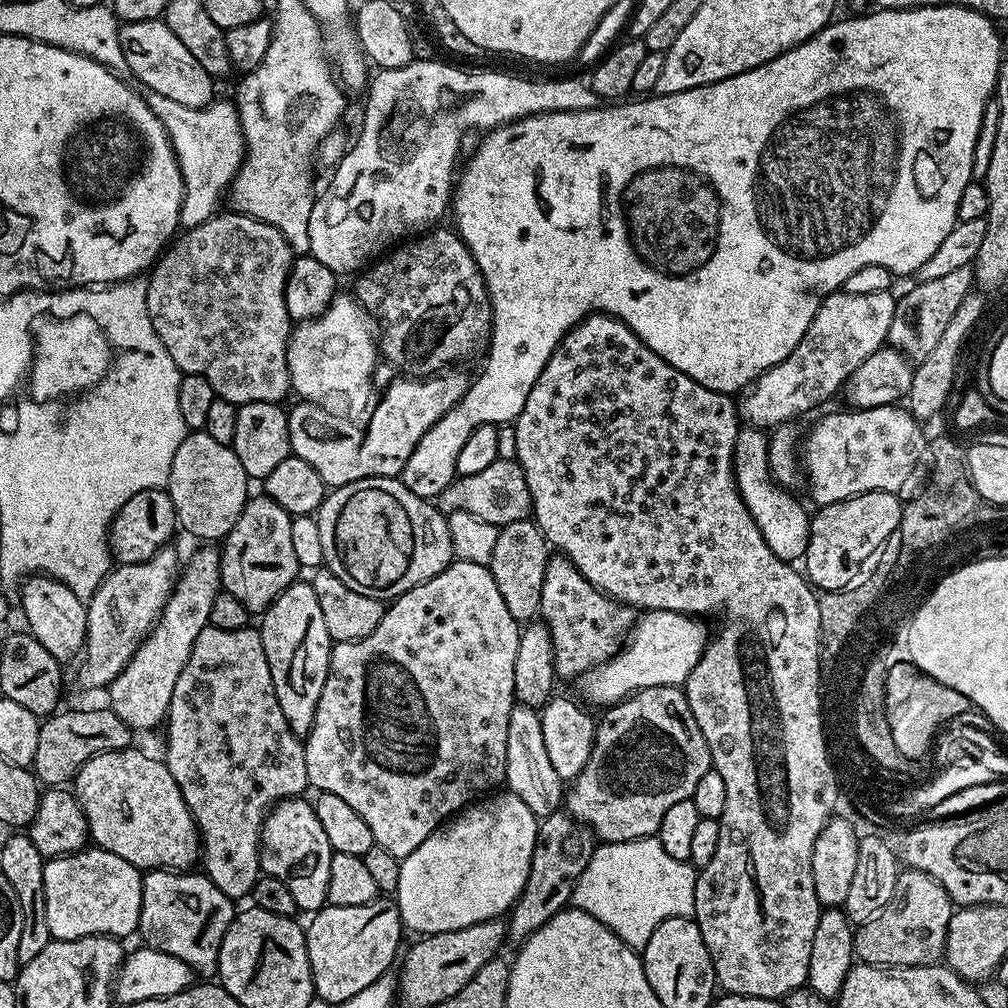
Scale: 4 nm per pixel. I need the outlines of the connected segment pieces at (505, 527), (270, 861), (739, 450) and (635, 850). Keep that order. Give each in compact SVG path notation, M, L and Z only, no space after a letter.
M533 519L503 524L499 529L489 568L511 616L524 624L539 615L542 581L548 565L550 546Z
M304 798L281 800L279 804L274 804L268 809L260 831L260 870L263 875L278 878L278 882L286 882L286 886L290 886L290 895L293 896L296 907L301 913L315 914L328 904L333 850L322 830L322 822L318 822L315 807L306 801Z
M743 425L735 436L732 475L739 496L750 510L751 517L762 532L767 545L779 560L793 563L803 559L809 544L811 517L785 487L772 479L769 466L768 436L763 429Z
M656 836L617 844L601 843L593 847L590 862L572 891L571 903L598 918L622 942L643 950L646 942L650 942L650 934L666 918L693 915L697 875L689 861L670 858Z

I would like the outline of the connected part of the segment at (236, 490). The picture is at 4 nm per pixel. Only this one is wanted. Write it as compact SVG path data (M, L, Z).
M192 430L174 453L174 462L170 462L166 490L170 494L170 502L174 502L177 525L183 531L185 528L200 542L220 542L230 534L244 504L250 499L248 484L250 478L246 470L242 470L242 462L238 462L238 454L234 454L232 447L214 442L208 432Z

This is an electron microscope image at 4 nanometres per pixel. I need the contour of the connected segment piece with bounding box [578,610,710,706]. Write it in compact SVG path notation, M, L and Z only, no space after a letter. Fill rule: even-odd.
M645 611L632 625L624 647L605 664L599 664L591 672L579 677L579 699L589 700L584 701L589 705L611 706L627 700L631 693L641 692L643 688L674 688L683 685L692 673L693 666L699 662L700 655L708 647L710 631L704 624L707 623L703 619L687 616L684 612Z

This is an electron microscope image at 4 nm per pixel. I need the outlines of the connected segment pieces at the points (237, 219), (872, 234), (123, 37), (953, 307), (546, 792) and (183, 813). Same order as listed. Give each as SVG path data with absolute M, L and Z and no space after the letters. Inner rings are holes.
M227 211L211 216L202 226L183 229L160 253L146 276L146 306L162 346L181 373L204 376L219 399L237 406L246 402L275 404L290 392L288 340L294 321L286 310L286 282L294 253L274 226L242 212Z
M945 2L942 6L911 8L910 10L868 10L863 14L852 14L849 20L838 20L829 22L821 32L814 34L806 42L786 50L786 54L754 70L746 70L742 74L722 78L713 84L682 90L678 94L666 94L665 96L652 94L647 98L636 98L633 104L616 102L611 106L578 110L577 112L543 112L533 116L524 116L520 120L511 120L509 124L501 124L500 127L491 129L485 135L488 137L477 146L476 153L469 158L468 165L464 168L464 173L462 173L462 168L455 181L450 208L453 213L456 211L455 231L470 250L484 279L484 287L488 290L488 300L492 303L492 331L490 343L486 348L488 361L485 362L480 377L477 380L475 377L469 383L463 398L450 411L442 414L442 418L438 418L438 422L434 422L434 426L430 426L426 434L422 434L422 442L418 442L414 454L410 454L410 462L406 462L406 466L399 474L399 479L403 480L406 490L418 494L423 500L439 498L456 476L458 454L462 451L466 438L470 438L472 431L483 424L503 426L515 422L522 414L522 406L526 406L526 398L530 398L530 390L534 382L538 382L538 374L542 374L550 354L554 354L554 350L563 342L564 336L574 325L579 324L593 313L619 318L643 344L650 346L650 350L654 350L654 354L658 354L670 366L682 370L682 374L694 378L694 382L710 390L732 394L732 372L748 372L748 340L752 340L752 332L760 332L760 324L784 324L784 300L812 300L812 292L818 293L821 298L831 296L832 276L844 276L844 260L860 260L860 244L876 244L876 228L953 228L958 223L956 219L958 198L962 198L962 190L966 190L966 186L973 183L972 159L974 158L974 146L978 142L978 130L982 126L984 107L990 103L990 97L996 91L996 79L1000 77L1002 37L996 33L997 25L992 17L983 16L980 12L958 6L955 2Z
M163 19L146 22L121 23L120 41L122 54L128 63L127 71L133 72L148 92L157 92L166 98L174 98L174 102L182 102L182 106L205 108L214 99L212 84L214 78L206 70L202 70L198 58L182 46L181 40L170 30Z
M971 267L953 270L943 278L920 280L903 297L897 299L894 320L890 322L887 343L898 352L903 352L909 360L919 362L934 350L935 344L941 340L950 318L962 306L964 299L974 288L974 272Z
M523 706L513 707L510 714L510 722L506 730L506 774L504 775L507 791L514 793L537 818L552 816L555 812L561 811L566 800L566 784L558 778L558 773L550 763L550 758L546 755L546 742L542 738L542 722L540 713L535 708L525 708Z
M136 746L103 752L76 771L76 800L88 822L88 835L97 848L126 858L136 868L188 870L201 859L202 845L196 819L190 814L163 759L147 756Z

